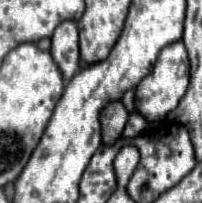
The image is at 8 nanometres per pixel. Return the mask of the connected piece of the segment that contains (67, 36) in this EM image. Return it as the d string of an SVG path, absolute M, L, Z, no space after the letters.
M63 21L51 35L51 57L61 69L63 81L69 83L79 69L79 41L77 41L77 23Z

